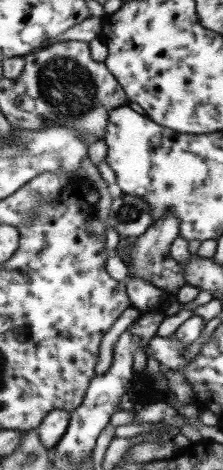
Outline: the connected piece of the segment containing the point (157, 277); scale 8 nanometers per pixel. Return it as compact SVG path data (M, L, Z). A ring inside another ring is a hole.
M169 212L166 218L160 218L150 225L142 236L129 237L131 240L129 253L120 256L128 269L128 277L124 281L126 284L130 280L140 279L166 290L169 294L176 294L186 285L183 266L173 260L169 253L170 245L179 236L179 222L180 220Z

